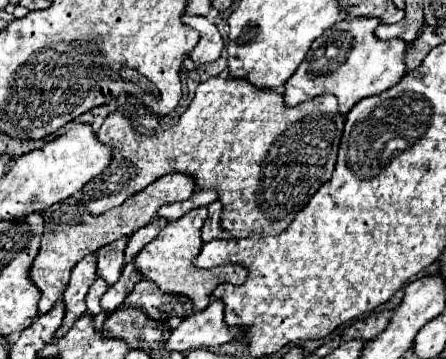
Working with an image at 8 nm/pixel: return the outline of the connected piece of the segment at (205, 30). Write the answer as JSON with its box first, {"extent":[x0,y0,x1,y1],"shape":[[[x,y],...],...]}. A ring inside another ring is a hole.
{"extent":[186,16,224,64],"shape":[[[186,16],[186,24],[200,32],[200,42],[192,50],[190,58],[196,64],[208,64],[208,62],[218,60],[218,56],[224,48],[224,42],[222,42],[218,28],[212,22],[208,22],[204,16]]]}

